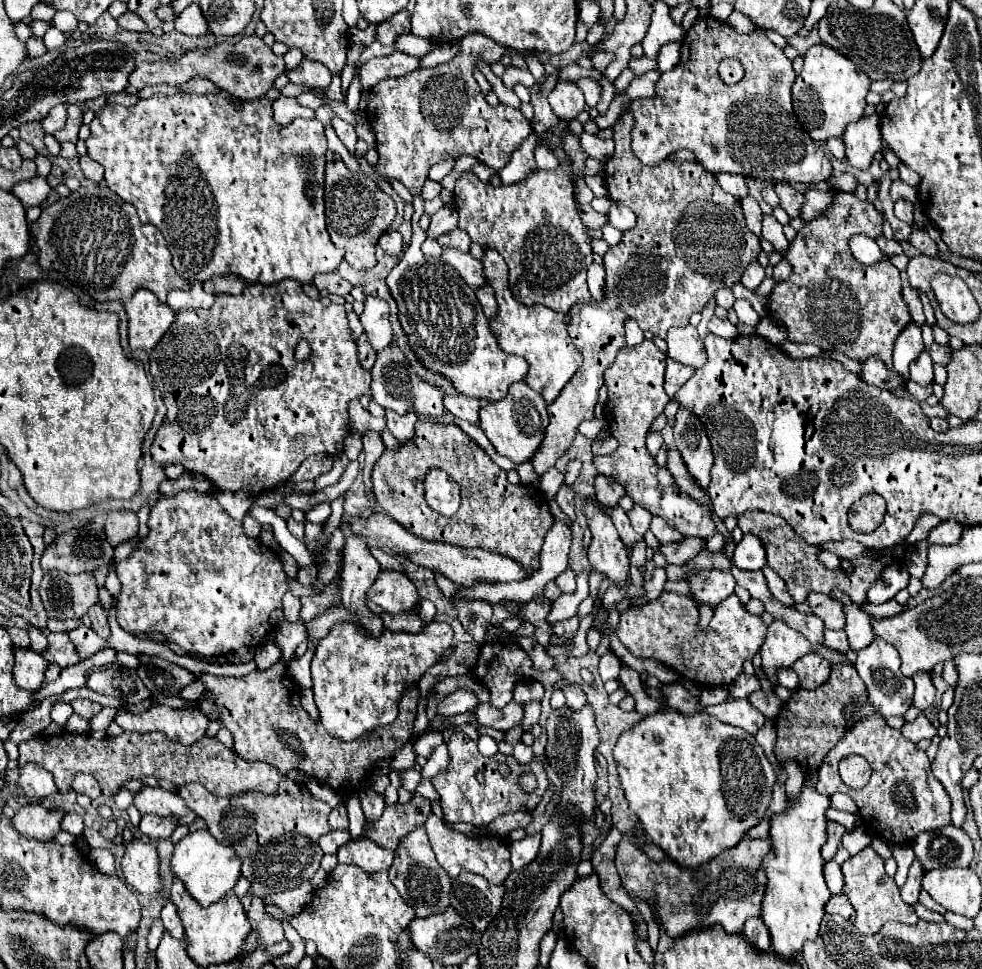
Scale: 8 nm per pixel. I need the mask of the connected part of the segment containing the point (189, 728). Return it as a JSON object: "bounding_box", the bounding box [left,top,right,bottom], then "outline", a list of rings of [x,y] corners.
{"bounding_box":[114,705,210,745],"outline":[[[154,705],[152,709],[142,713],[118,711],[114,721],[124,731],[140,731],[140,733],[160,731],[168,739],[182,745],[192,745],[194,741],[204,737],[210,723],[200,709],[192,707],[172,709],[168,705]]]}

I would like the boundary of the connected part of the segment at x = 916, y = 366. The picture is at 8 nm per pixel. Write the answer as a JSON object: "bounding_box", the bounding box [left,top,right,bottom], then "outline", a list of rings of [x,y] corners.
{"bounding_box":[910,351,932,385],"outline":[[[926,351],[920,353],[920,357],[916,357],[916,361],[912,361],[910,365],[910,379],[920,383],[920,385],[930,385],[932,383],[932,359]]]}

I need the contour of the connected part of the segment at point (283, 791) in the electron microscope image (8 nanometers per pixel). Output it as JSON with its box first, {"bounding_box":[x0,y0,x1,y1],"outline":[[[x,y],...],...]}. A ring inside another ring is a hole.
{"bounding_box":[178,777,332,899],"outline":[[[282,777],[276,795],[250,791],[238,797],[216,797],[202,785],[188,783],[178,789],[178,795],[208,823],[216,841],[232,847],[242,859],[240,873],[250,881],[250,895],[264,899],[270,893],[294,889],[318,871],[324,855],[318,839],[330,831],[328,815],[332,809],[314,799],[304,785]]]}

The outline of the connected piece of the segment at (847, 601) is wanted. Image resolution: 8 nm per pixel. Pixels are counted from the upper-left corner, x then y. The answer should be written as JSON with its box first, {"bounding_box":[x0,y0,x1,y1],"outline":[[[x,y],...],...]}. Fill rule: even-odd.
{"bounding_box":[830,589,874,651],"outline":[[[832,589],[830,593],[834,599],[838,599],[844,605],[846,611],[846,625],[844,631],[848,633],[848,641],[850,641],[850,649],[860,651],[864,647],[868,647],[874,639],[874,631],[872,631],[872,615],[864,613],[860,609],[860,603],[852,601],[844,591],[840,589]]]}

